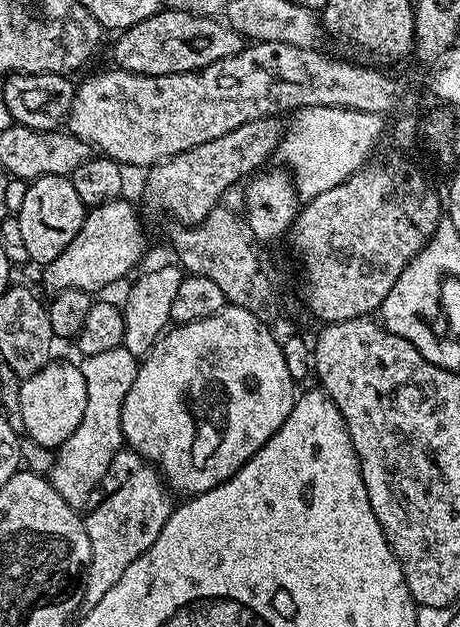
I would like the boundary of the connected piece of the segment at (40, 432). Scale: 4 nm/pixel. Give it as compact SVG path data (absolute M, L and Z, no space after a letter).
M54 360L32 377L21 381L19 407L22 410L23 431L40 446L59 449L73 435L86 412L86 380L77 363Z

